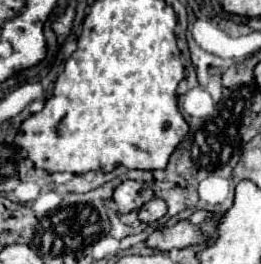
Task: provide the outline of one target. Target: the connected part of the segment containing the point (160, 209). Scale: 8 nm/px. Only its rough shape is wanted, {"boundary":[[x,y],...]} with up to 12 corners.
{"boundary":[[150,199],[138,209],[144,223],[158,221],[166,215],[162,199]]}

